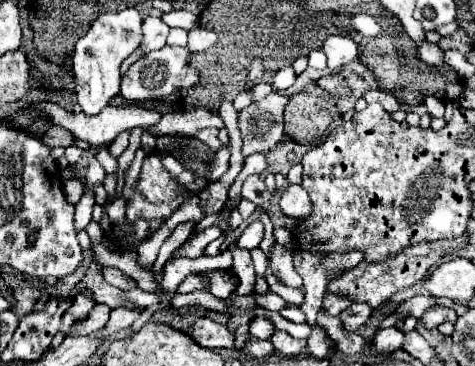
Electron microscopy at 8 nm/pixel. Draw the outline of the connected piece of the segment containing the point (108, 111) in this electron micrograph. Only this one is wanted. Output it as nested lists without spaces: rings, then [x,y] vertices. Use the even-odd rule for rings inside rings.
[[[39,104],[39,110],[47,116],[51,116],[53,124],[57,126],[63,126],[67,128],[77,140],[83,140],[83,142],[89,142],[91,146],[105,146],[105,144],[111,144],[117,134],[121,134],[123,130],[133,130],[133,128],[147,128],[147,126],[153,126],[161,120],[161,114],[155,112],[155,110],[145,110],[145,108],[139,108],[139,106],[127,106],[127,108],[117,108],[117,106],[105,106],[99,114],[95,116],[87,116],[87,114],[71,114],[67,110],[63,110],[61,106],[57,104]]]

